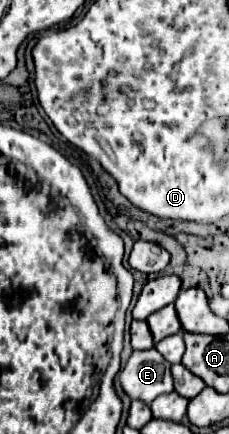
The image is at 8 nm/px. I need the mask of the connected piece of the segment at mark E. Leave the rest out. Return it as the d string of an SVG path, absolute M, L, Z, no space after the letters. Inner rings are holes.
M155 348L133 350L127 366L119 374L119 382L131 400L151 404L157 396L173 392L173 376L169 368L171 364Z

